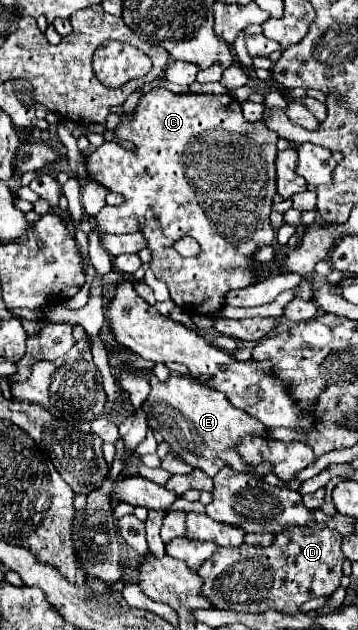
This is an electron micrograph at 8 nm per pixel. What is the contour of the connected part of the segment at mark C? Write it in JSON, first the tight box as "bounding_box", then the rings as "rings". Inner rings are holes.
{"bounding_box":[86,88,284,342],"rings":[[[160,88],[160,90],[152,90],[148,94],[144,94],[138,102],[138,108],[130,114],[122,114],[120,116],[120,124],[116,126],[116,132],[114,132],[114,140],[112,142],[106,142],[102,144],[92,156],[86,158],[86,166],[88,166],[88,176],[96,182],[100,182],[102,186],[106,186],[108,190],[112,192],[118,192],[124,196],[124,204],[120,206],[104,206],[94,218],[96,218],[96,224],[100,228],[100,232],[106,232],[106,234],[130,234],[130,232],[142,232],[144,238],[148,240],[148,248],[152,250],[152,262],[150,262],[150,268],[154,272],[154,276],[162,282],[168,284],[168,290],[170,290],[170,296],[172,300],[176,302],[176,306],[180,306],[184,312],[188,314],[200,314],[200,316],[210,316],[214,318],[214,328],[224,334],[224,336],[232,336],[232,338],[238,338],[238,340],[244,340],[244,342],[258,342],[262,338],[266,338],[266,334],[270,334],[284,318],[260,318],[260,316],[254,316],[254,318],[242,318],[242,320],[230,320],[230,318],[222,318],[222,308],[226,306],[226,294],[230,290],[236,290],[236,288],[246,288],[250,284],[254,284],[258,278],[260,278],[260,268],[254,266],[254,260],[250,256],[254,256],[254,252],[266,244],[272,244],[276,240],[276,232],[274,228],[270,226],[270,210],[272,210],[272,196],[276,194],[276,142],[278,142],[278,134],[276,132],[270,132],[270,128],[266,128],[266,124],[262,124],[262,120],[258,122],[248,122],[244,116],[242,116],[242,108],[240,108],[240,102],[230,96],[230,94],[222,94],[222,96],[210,96],[210,94],[192,94],[192,92],[186,92],[186,94],[174,94],[166,88]],[[118,138],[126,138],[126,140],[132,140],[136,144],[136,152],[134,154],[128,154],[126,150],[118,148]],[[182,236],[192,236],[200,246],[202,246],[202,252],[200,256],[196,258],[184,258],[180,256],[176,250],[174,250],[174,242],[180,240]]]}

